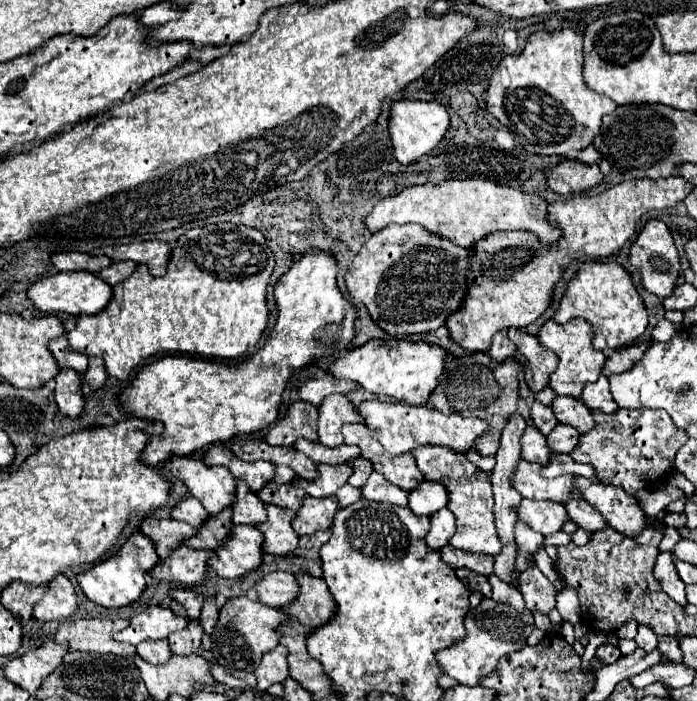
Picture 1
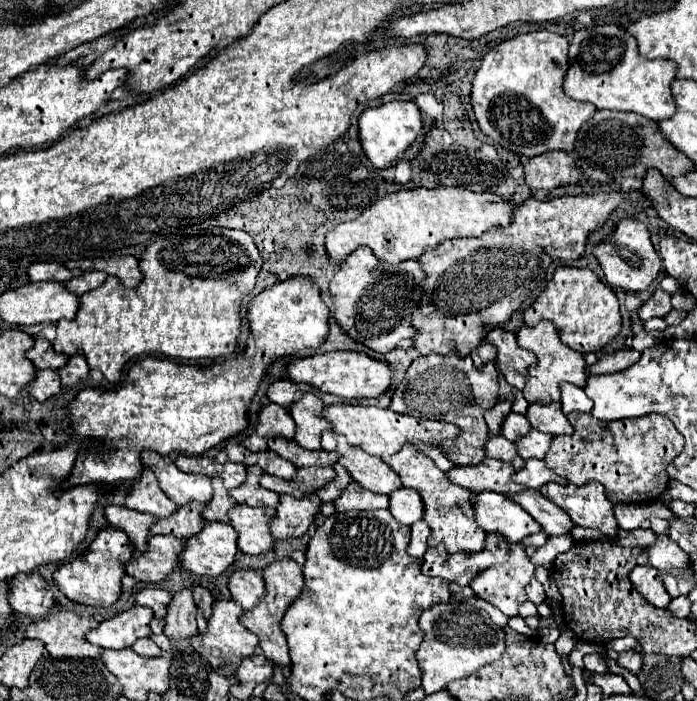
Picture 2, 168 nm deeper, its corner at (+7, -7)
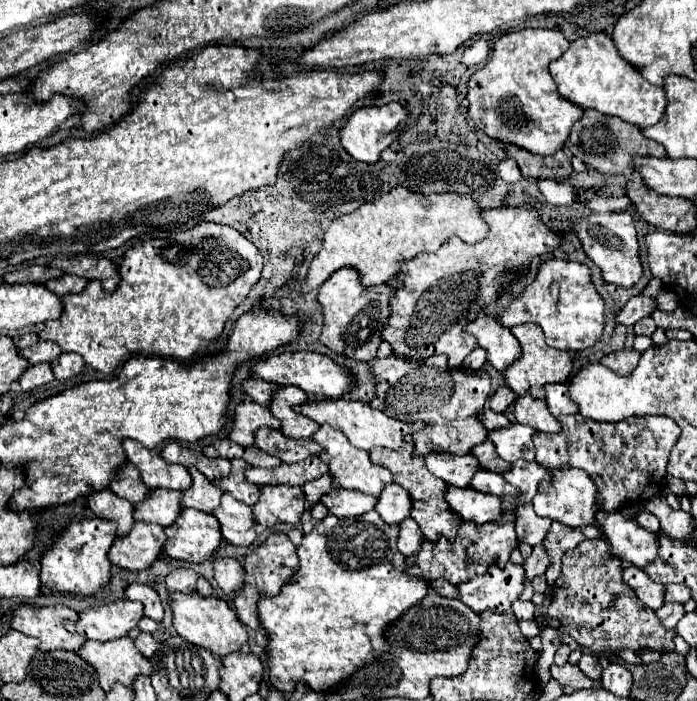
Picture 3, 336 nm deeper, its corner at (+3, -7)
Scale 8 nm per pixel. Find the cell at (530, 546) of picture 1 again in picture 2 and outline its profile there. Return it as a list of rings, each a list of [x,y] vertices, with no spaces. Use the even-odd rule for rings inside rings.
[[[511,544],[511,554],[499,568],[487,568],[469,584],[477,598],[493,604],[505,616],[515,616],[519,606],[527,600],[525,586],[533,578],[535,566],[531,564],[521,544]]]

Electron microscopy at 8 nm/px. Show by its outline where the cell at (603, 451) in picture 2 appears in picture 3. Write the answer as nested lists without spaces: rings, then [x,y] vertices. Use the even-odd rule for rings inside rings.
[[[581,414],[561,416],[563,430],[559,434],[535,434],[535,460],[547,470],[585,470],[599,488],[605,512],[617,512],[625,504],[643,504],[663,490],[665,466],[673,444],[681,436],[681,428],[669,416],[625,418],[621,422],[593,422]]]

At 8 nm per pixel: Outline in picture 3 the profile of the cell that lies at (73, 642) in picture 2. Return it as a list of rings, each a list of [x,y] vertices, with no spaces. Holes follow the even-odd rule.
[[[19,606],[15,608],[11,626],[13,630],[19,630],[27,636],[39,638],[39,650],[53,652],[53,650],[69,650],[75,652],[81,648],[85,638],[71,634],[65,628],[67,620],[77,622],[77,612],[67,606],[47,606],[47,608],[35,608],[35,606]]]

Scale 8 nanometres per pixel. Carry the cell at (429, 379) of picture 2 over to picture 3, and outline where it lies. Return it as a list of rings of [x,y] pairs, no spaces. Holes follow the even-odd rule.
[[[399,356],[389,358],[375,358],[371,360],[373,372],[377,378],[377,394],[371,402],[373,408],[379,408],[381,412],[389,414],[391,418],[399,420],[423,420],[427,422],[425,430],[419,430],[413,434],[415,440],[415,454],[427,456],[427,454],[457,454],[465,456],[469,454],[477,444],[485,442],[487,428],[479,422],[479,414],[485,410],[485,404],[489,400],[491,392],[491,378],[489,372],[473,372],[465,368],[449,368],[445,356],[429,356],[425,360],[413,362]]]

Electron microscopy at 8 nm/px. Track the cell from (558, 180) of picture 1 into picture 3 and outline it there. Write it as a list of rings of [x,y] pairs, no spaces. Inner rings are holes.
[[[507,144],[507,156],[513,158],[525,178],[551,178],[551,180],[567,180],[573,172],[571,160],[561,152],[553,156],[537,156],[519,146]]]

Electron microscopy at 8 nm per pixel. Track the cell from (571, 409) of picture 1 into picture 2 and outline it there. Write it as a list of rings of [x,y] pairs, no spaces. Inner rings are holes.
[[[533,402],[529,404],[525,418],[529,420],[529,424],[535,430],[547,432],[551,436],[561,436],[561,434],[573,434],[573,426],[569,424],[567,416],[561,412],[559,402],[549,402],[549,404],[541,404],[541,402]]]

